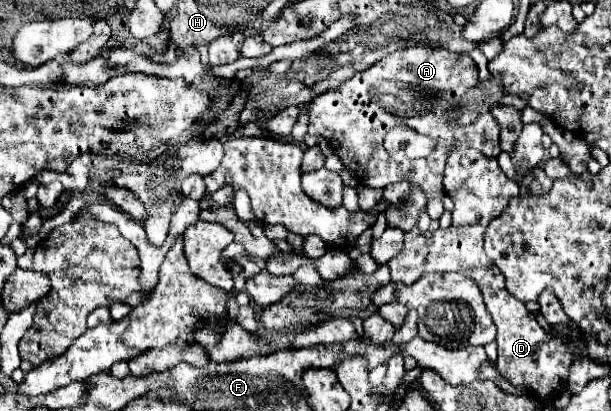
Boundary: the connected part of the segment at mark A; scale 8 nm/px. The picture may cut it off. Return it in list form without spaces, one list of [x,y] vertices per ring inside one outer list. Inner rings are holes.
[[[423,45],[407,47],[395,53],[389,53],[383,61],[375,63],[367,71],[355,73],[349,81],[333,87],[307,105],[299,109],[309,115],[311,135],[321,135],[329,139],[335,153],[341,157],[343,165],[351,169],[359,181],[367,187],[387,187],[403,179],[419,185],[427,197],[443,197],[443,169],[445,161],[453,147],[473,147],[483,151],[487,157],[497,157],[501,147],[497,145],[499,131],[497,121],[491,117],[491,109],[477,115],[469,125],[459,125],[459,119],[449,117],[445,111],[435,113],[433,109],[459,107],[455,103],[459,95],[465,95],[467,89],[477,85],[477,65],[467,53],[453,53],[447,49],[431,49]],[[395,125],[407,125],[415,131],[429,135],[437,143],[437,151],[421,161],[401,161],[395,163],[383,149],[385,131]]]

